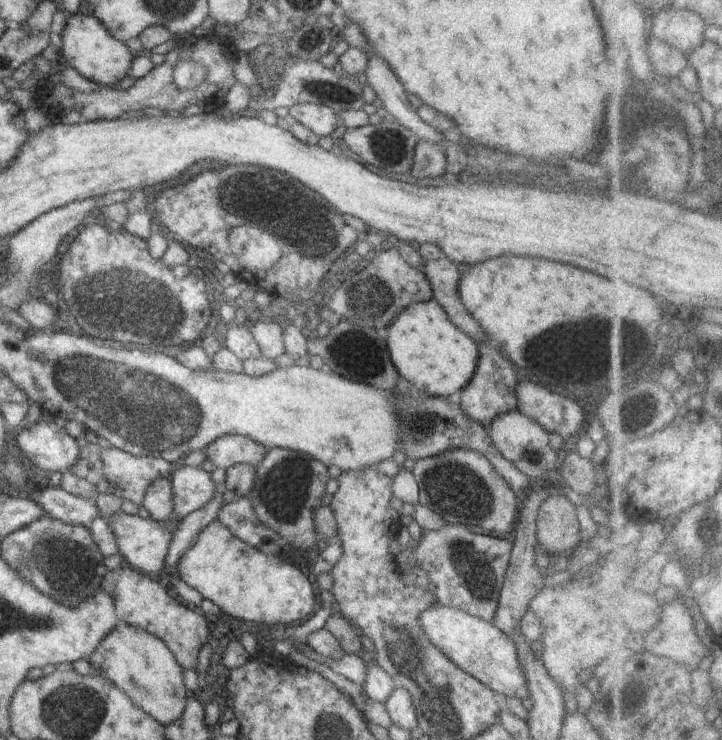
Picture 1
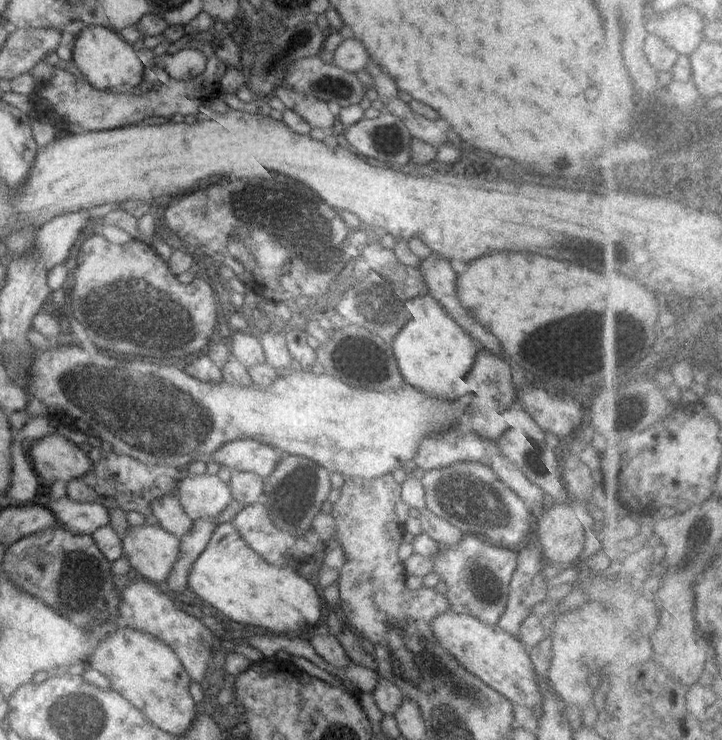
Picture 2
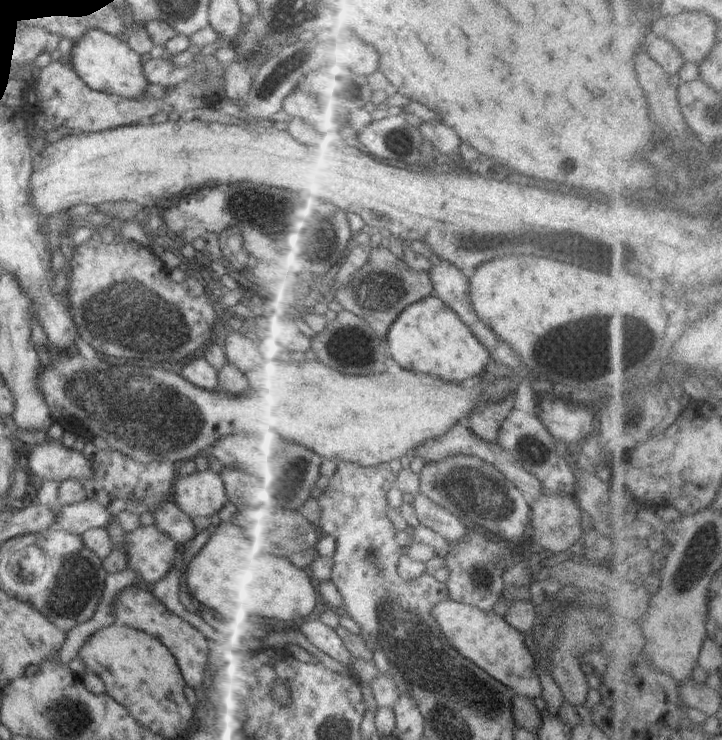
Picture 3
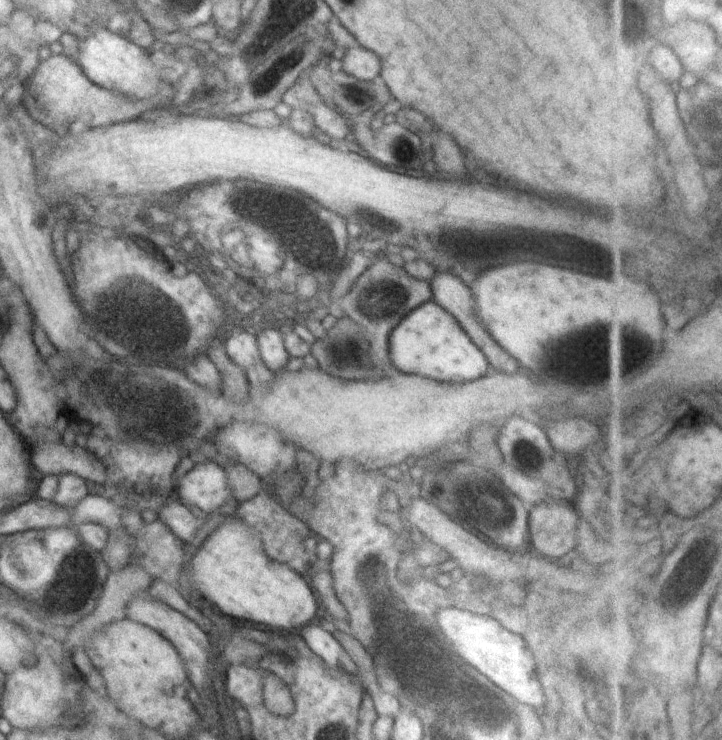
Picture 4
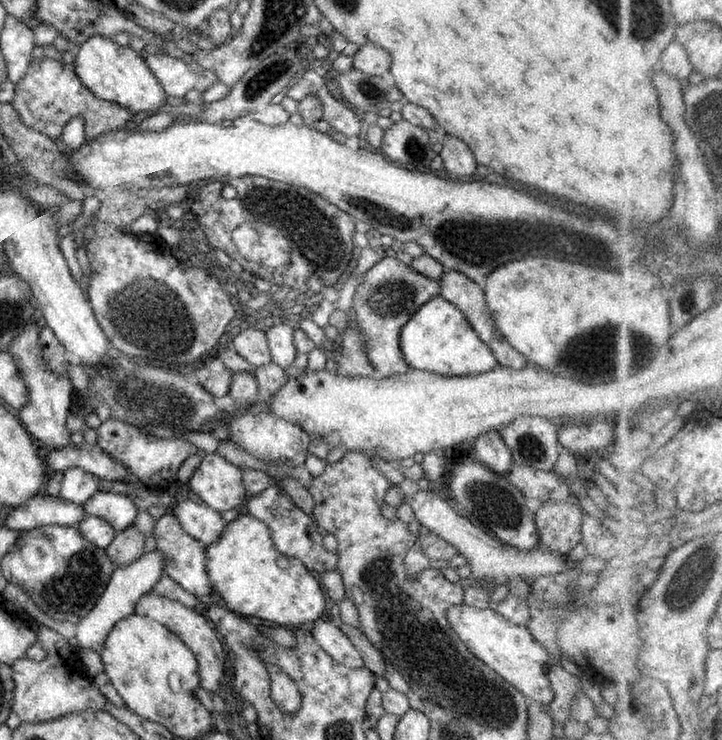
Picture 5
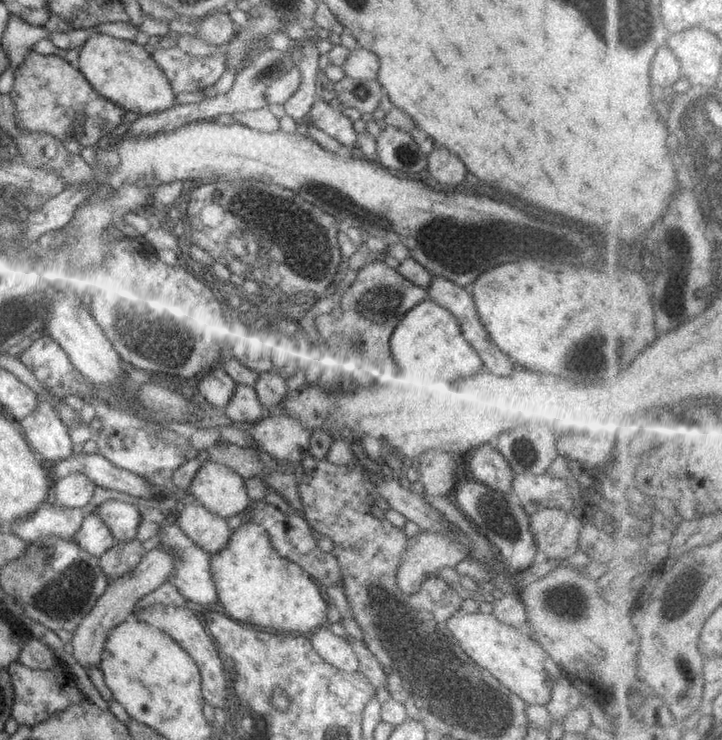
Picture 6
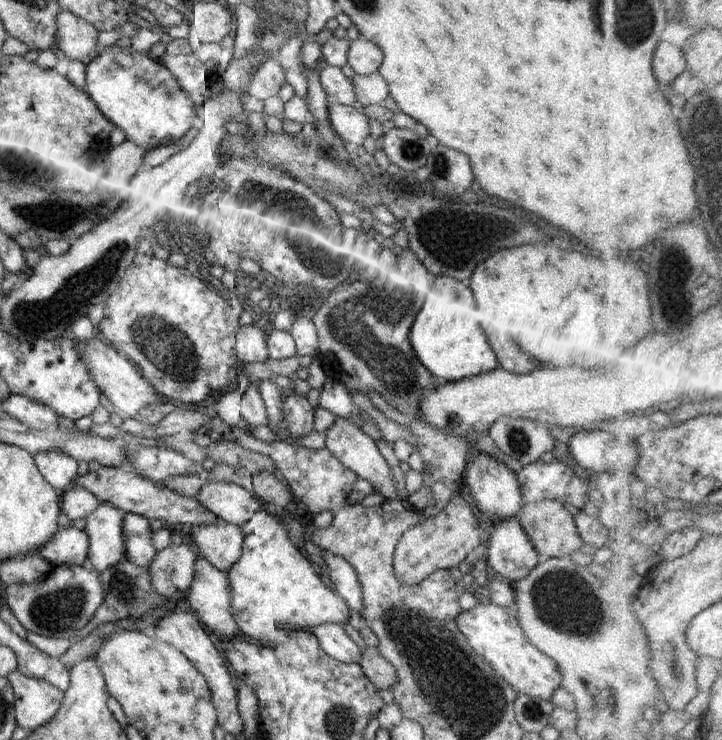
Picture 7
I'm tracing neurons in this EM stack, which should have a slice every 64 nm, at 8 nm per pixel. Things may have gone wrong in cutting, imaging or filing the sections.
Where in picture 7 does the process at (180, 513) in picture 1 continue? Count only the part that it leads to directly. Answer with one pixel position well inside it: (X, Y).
(235, 506)

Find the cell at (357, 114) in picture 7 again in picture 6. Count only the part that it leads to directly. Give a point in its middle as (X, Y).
(326, 117)

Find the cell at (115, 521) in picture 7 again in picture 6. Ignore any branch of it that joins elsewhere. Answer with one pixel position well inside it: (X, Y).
(95, 536)

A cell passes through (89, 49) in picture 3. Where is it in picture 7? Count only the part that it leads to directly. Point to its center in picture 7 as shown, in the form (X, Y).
(139, 94)

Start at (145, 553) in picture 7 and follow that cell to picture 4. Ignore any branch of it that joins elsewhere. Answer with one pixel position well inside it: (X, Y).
(93, 509)

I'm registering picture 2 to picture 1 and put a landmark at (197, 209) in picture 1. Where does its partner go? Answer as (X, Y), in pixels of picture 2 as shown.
(203, 216)

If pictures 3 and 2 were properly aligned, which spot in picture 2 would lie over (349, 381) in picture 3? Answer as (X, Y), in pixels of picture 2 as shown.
(354, 394)

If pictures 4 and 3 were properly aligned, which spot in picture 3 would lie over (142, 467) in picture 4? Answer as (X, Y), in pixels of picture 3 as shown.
(141, 473)

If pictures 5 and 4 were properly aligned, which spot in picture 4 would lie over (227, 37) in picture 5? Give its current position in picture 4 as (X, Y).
(235, 32)

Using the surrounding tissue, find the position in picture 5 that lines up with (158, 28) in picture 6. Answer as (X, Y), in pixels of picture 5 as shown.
(156, 34)

